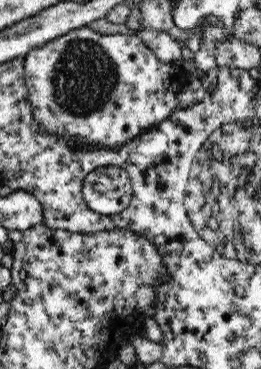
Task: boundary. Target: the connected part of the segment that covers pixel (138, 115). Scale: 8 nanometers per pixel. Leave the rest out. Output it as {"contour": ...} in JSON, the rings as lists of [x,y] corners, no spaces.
{"contour":[[[83,27],[48,41],[41,48],[29,51],[24,58],[25,85],[33,106],[35,122],[51,135],[64,137],[72,146],[89,149],[121,149],[131,139],[158,127],[169,113],[179,109],[177,95],[192,77],[181,63],[162,63],[135,34],[100,34]]]}

